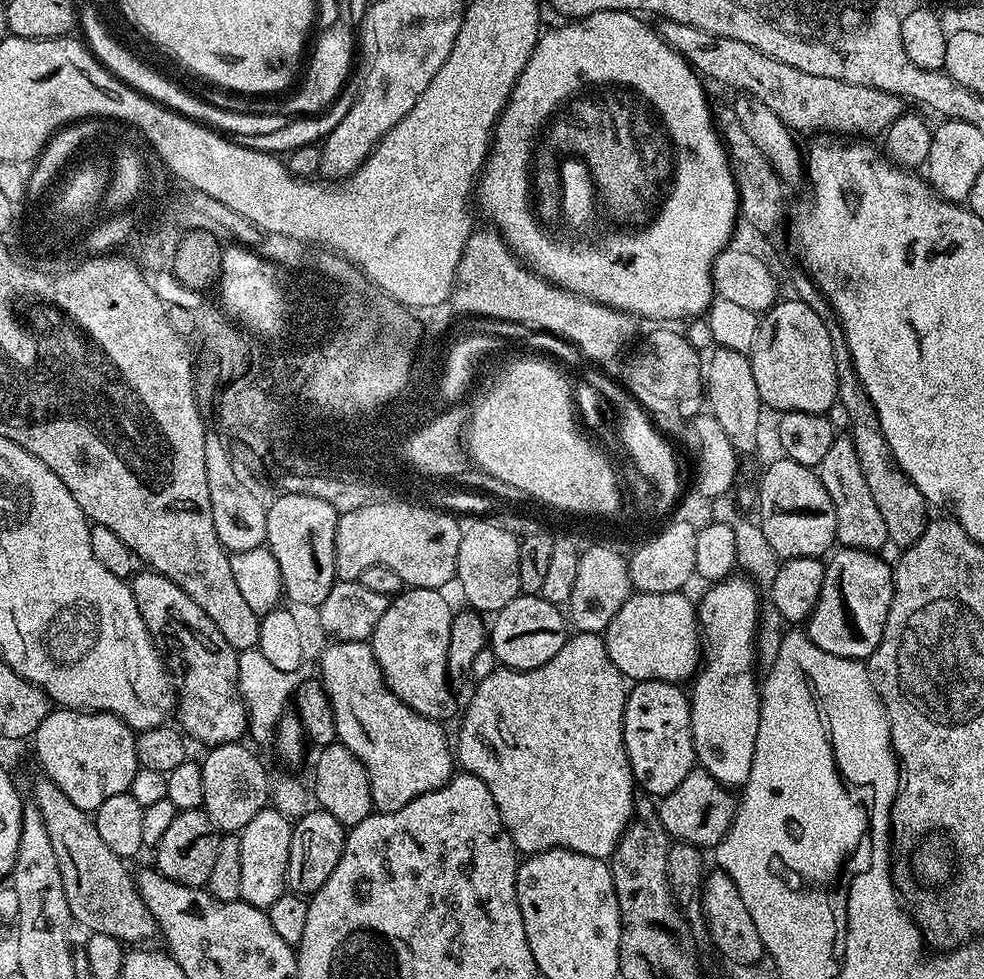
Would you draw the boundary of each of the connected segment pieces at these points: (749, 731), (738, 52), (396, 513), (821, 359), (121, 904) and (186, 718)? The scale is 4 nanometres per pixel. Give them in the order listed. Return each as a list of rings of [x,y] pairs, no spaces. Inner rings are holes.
[[[736,579],[713,583],[709,587],[712,589],[698,600],[703,663],[690,684],[696,764],[729,790],[739,789],[750,778],[760,721],[758,672],[756,676],[757,629],[762,617],[760,596],[751,579]]]
[[[666,19],[659,21],[658,31],[660,37],[682,54],[682,58],[701,77],[717,80],[728,88],[737,88],[737,93],[758,98],[758,102],[774,110],[774,114],[778,114],[778,118],[782,118],[793,133],[816,132],[821,128],[824,134],[869,132],[876,136],[879,132],[880,135],[887,133],[888,127],[901,114],[899,96],[861,84],[838,82],[838,78],[818,78],[818,74],[806,74],[806,70],[786,66],[786,62],[778,62],[778,58],[770,58],[770,54],[762,54],[762,50],[746,46],[746,42],[738,42],[738,38],[722,38],[718,34],[698,30],[698,26],[686,26]]]
[[[395,498],[350,510],[337,519],[334,538],[337,580],[359,580],[362,570],[370,570],[370,566],[390,566],[390,570],[394,570],[394,574],[398,574],[398,578],[402,578],[404,585],[409,588],[443,589],[444,584],[453,583],[462,524],[456,521],[459,519],[450,511],[441,511],[421,502],[409,503]]]
[[[795,298],[781,299],[760,316],[758,334],[750,353],[754,382],[758,386],[761,405],[773,408],[776,414],[805,412],[806,414],[827,414],[836,403],[838,394],[838,370],[834,362],[834,346],[830,342],[827,323],[806,302]]]
[[[39,779],[32,784],[31,803],[42,814],[46,834],[50,834],[73,921],[79,927],[81,924],[88,928],[89,933],[110,934],[110,938],[118,938],[125,946],[144,946],[152,942],[158,936],[156,919],[140,896],[133,873],[128,873],[124,865],[127,863],[102,842],[102,834],[98,834],[96,821],[89,813],[74,806],[52,780]]]
[[[140,570],[131,577],[130,587],[134,594],[134,602],[138,602],[138,614],[142,614],[153,641],[173,665],[180,664],[178,699],[174,709],[175,715],[177,717],[180,715],[179,727],[193,741],[201,740],[204,746],[243,741],[248,730],[248,711],[244,709],[238,690],[236,649],[230,646],[230,642],[226,642],[226,638],[222,638],[222,634],[218,634],[218,626],[214,626],[214,622],[206,618],[206,610],[202,610],[202,606],[198,606],[198,602],[194,602],[194,598],[190,598],[190,594],[182,591],[169,576],[163,576],[161,572],[155,570]]]

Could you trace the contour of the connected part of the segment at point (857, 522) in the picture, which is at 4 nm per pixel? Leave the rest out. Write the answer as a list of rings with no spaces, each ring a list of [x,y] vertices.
[[[840,434],[830,442],[830,450],[822,458],[818,475],[822,486],[826,486],[826,494],[830,494],[830,502],[834,502],[837,541],[846,548],[879,553],[880,547],[889,543],[886,522],[882,522],[882,514],[878,514],[878,506],[874,506],[870,486],[866,486],[862,466],[858,466],[858,454],[852,445],[851,435]]]

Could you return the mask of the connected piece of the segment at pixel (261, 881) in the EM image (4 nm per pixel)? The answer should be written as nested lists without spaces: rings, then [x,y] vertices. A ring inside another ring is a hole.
[[[266,806],[238,833],[242,850],[242,894],[240,899],[255,908],[268,909],[283,896],[288,883],[290,838],[293,821],[277,808]]]

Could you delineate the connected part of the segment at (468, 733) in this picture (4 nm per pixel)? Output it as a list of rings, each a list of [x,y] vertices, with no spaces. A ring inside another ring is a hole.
[[[576,632],[569,635],[568,640],[542,666],[534,670],[519,672],[513,668],[497,666],[486,678],[482,678],[475,685],[472,697],[468,705],[463,705],[460,720],[460,733],[454,736],[454,756],[459,767],[465,772],[474,774],[486,782],[490,795],[494,798],[494,806],[498,806],[498,814],[502,814],[502,822],[514,842],[517,853],[531,854],[534,852],[545,852],[551,848],[569,848],[578,854],[593,856],[602,861],[607,861],[620,841],[620,836],[627,830],[634,819],[636,802],[638,799],[638,785],[635,776],[632,775],[630,758],[626,754],[624,745],[624,703],[628,697],[626,691],[626,678],[614,666],[610,658],[608,648],[604,644],[603,635],[594,632]]]

